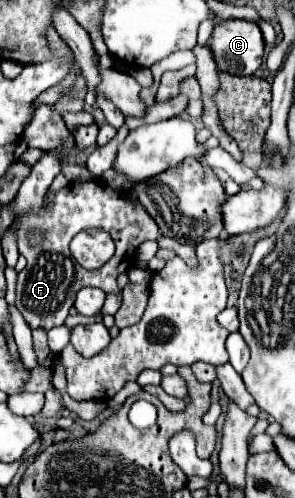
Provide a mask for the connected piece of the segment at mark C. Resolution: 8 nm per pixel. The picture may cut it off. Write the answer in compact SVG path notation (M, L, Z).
M221 20L213 26L209 48L221 72L253 76L263 60L263 36L255 22Z

